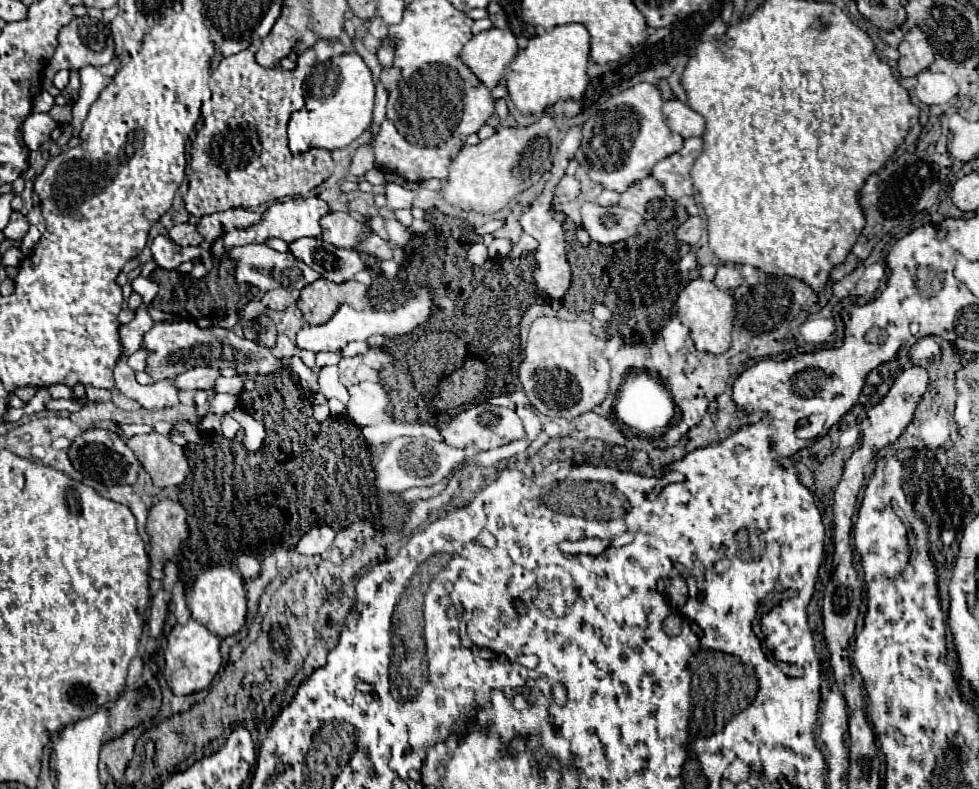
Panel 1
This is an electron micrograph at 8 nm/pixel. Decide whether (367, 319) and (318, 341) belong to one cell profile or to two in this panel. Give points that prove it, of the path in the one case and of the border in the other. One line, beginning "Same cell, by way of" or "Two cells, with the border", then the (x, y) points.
Same cell, by way of (342, 321)

